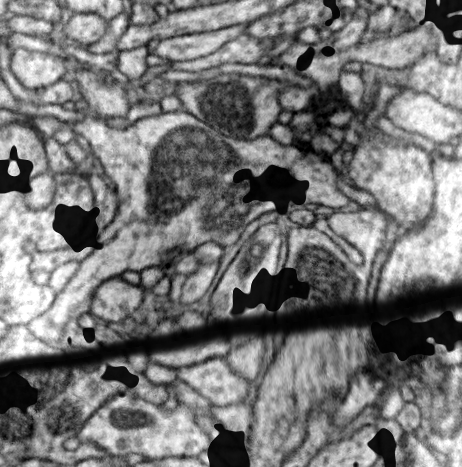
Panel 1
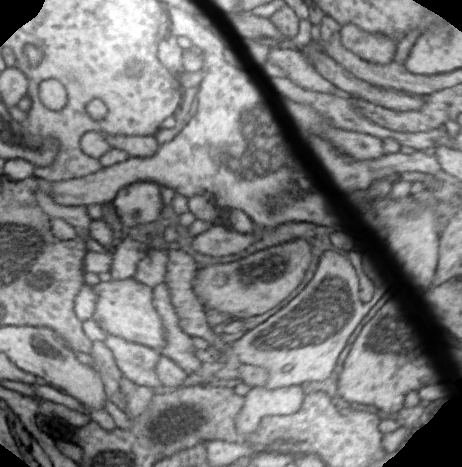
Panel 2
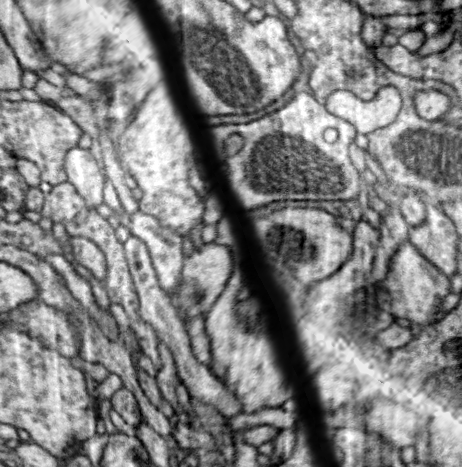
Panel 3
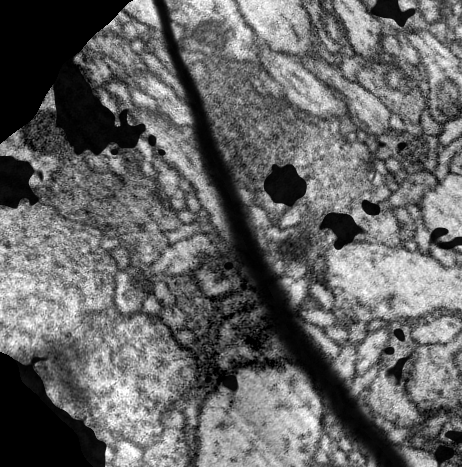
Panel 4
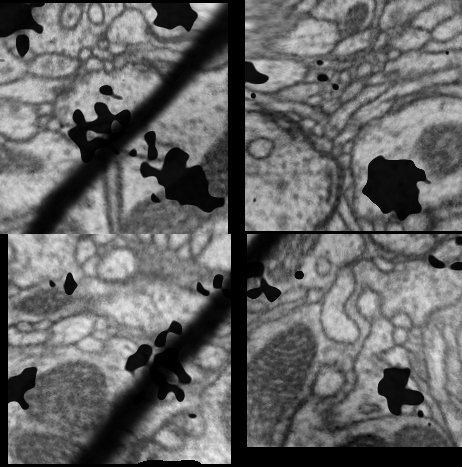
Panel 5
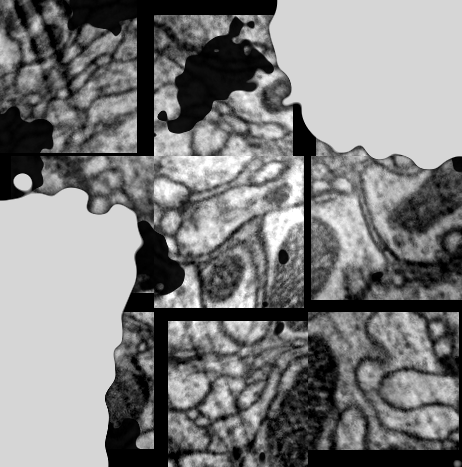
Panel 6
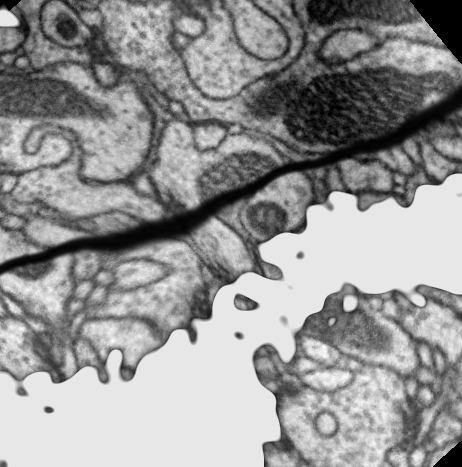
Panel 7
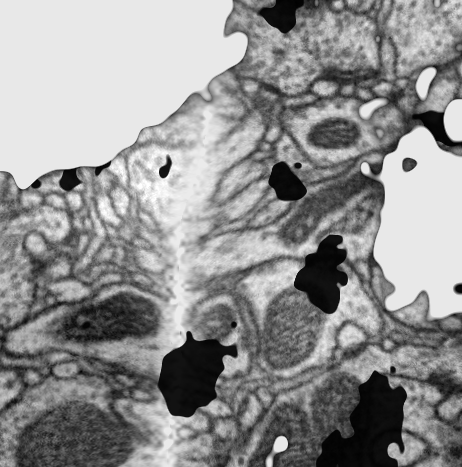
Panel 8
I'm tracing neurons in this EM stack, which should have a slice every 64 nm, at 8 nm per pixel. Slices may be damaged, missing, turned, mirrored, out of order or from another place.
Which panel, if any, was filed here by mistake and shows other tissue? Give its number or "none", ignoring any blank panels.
4

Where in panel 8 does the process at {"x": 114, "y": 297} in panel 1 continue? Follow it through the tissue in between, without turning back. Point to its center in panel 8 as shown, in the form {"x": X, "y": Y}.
{"x": 69, "y": 290}

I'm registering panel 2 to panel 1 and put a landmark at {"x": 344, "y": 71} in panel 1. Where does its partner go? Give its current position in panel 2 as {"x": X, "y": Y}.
{"x": 399, "y": 184}

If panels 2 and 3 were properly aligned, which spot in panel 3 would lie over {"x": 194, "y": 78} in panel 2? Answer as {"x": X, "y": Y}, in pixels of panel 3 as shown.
{"x": 283, "y": 418}

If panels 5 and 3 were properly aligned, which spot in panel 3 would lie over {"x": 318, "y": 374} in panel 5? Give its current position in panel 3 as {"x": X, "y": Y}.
{"x": 434, "y": 118}

